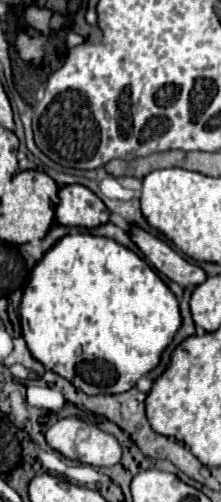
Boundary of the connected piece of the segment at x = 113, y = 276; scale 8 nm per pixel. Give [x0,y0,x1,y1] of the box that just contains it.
[20,233,182,395]

